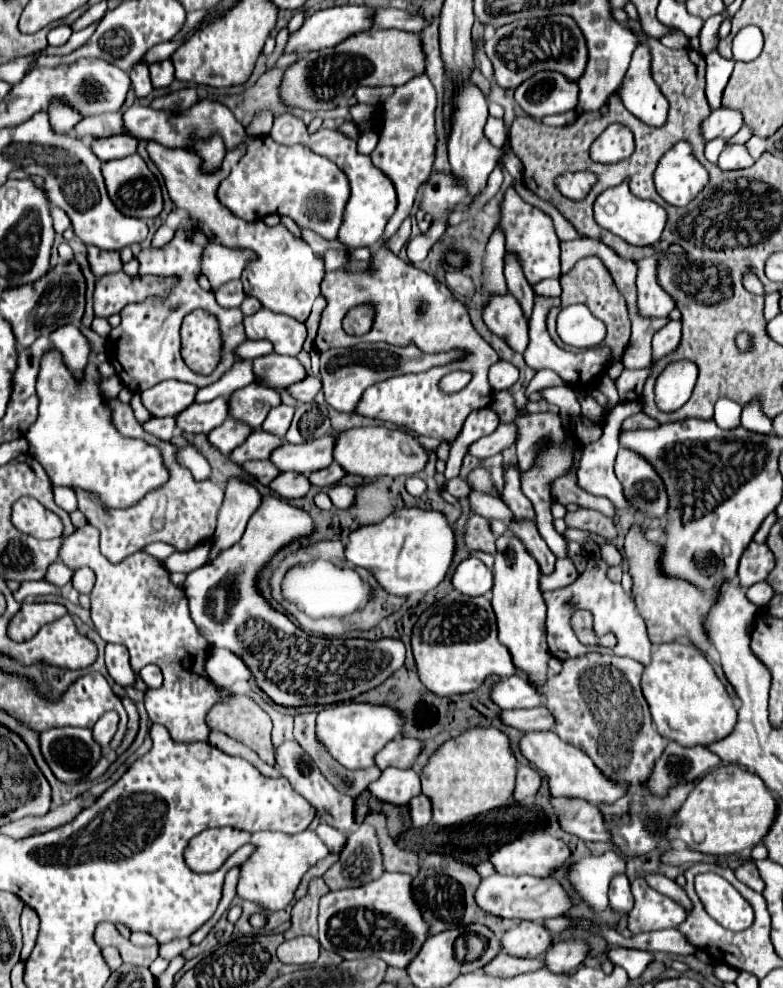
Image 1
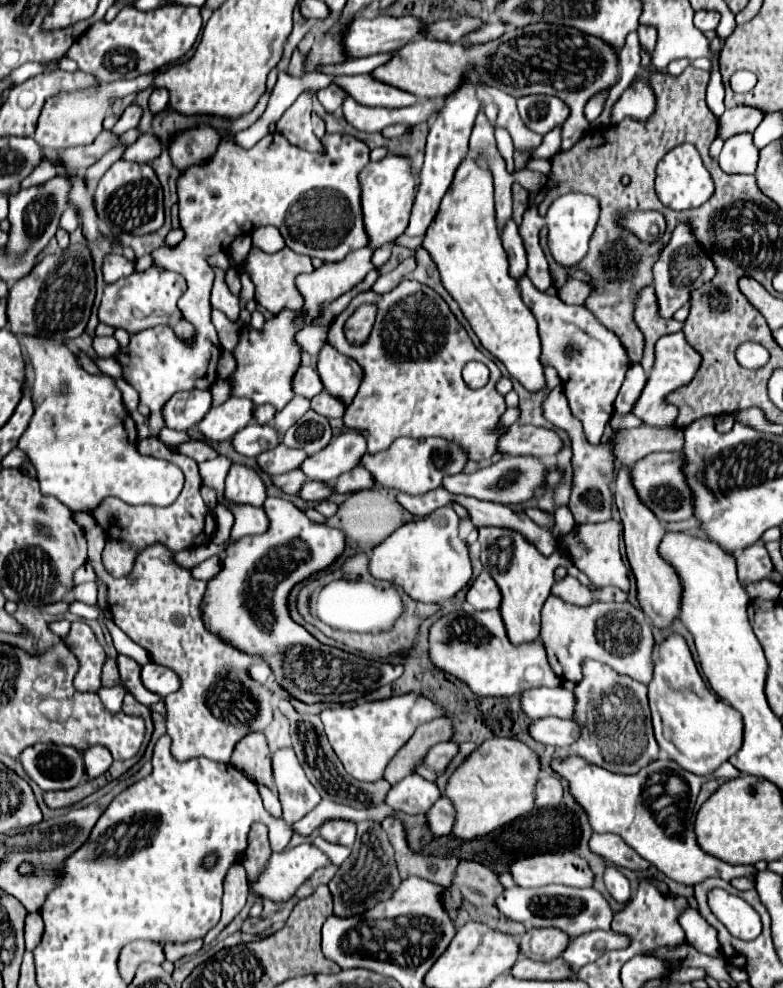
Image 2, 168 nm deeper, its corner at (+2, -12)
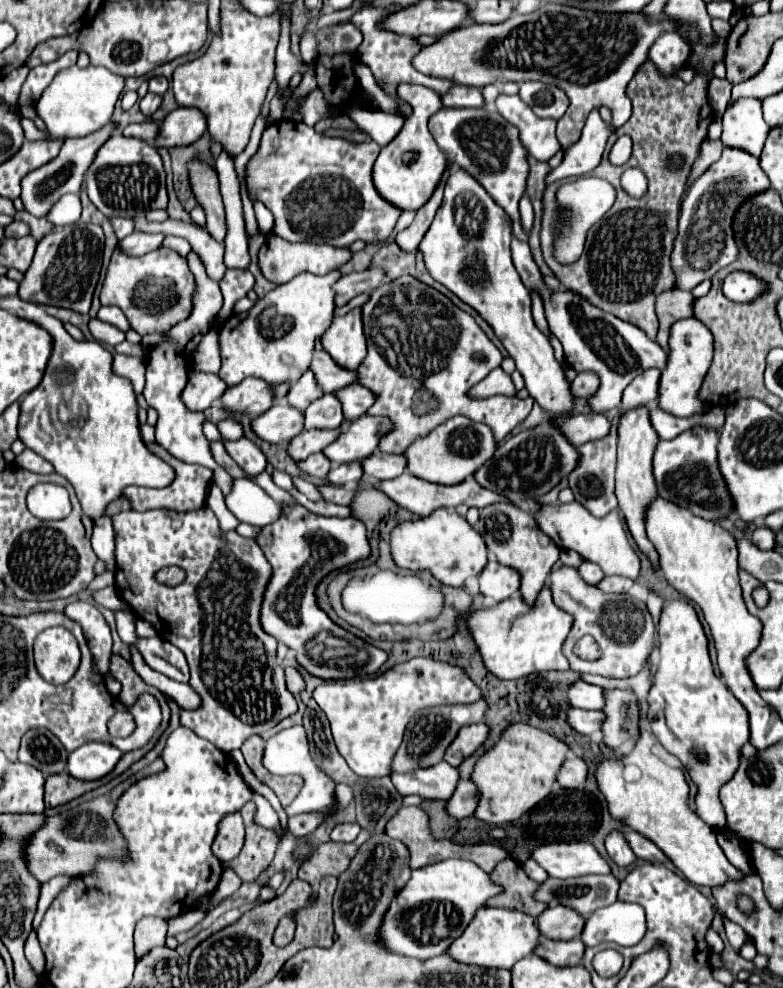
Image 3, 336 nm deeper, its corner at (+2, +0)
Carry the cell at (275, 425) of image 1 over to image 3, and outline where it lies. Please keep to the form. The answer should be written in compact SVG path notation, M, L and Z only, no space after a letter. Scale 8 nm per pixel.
M305 372L301 376L301 380L297 380L295 384L291 384L289 388L289 394L287 394L287 402L297 408L297 410L305 410L311 400L315 400L317 396L323 396L321 388L317 388L317 382L313 378L313 372Z

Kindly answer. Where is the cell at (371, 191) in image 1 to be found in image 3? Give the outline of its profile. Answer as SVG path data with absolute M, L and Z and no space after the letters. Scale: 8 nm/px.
M409 140L409 156L401 156L401 164L375 164L373 184L383 200L401 210L417 210L437 186L437 180L447 168L443 152L433 152L433 140Z

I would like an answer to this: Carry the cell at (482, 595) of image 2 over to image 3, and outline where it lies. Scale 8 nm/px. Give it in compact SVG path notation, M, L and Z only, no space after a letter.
M489 556L487 566L479 574L479 584L481 584L483 596L489 596L489 598L501 602L517 592L519 576L515 570L501 566L493 556Z

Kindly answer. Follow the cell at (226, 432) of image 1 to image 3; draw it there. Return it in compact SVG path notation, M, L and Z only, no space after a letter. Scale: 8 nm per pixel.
M283 397L273 404L265 414L251 420L253 432L271 444L287 442L297 436L301 428L301 412L291 408L287 398Z

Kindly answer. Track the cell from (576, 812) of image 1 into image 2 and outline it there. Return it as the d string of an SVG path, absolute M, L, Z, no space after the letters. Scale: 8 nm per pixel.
M593 834L589 840L589 848L607 858L609 862L627 868L627 870L647 870L651 864L637 856L637 852L633 852L633 848L629 848L621 836L613 836L613 834Z

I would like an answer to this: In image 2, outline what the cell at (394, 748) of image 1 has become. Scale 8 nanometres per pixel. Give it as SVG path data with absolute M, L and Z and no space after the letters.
M441 742L441 744L433 746L427 752L423 764L417 768L417 774L421 774L427 780L437 780L449 766L449 762L457 756L457 752L459 752L457 742Z

